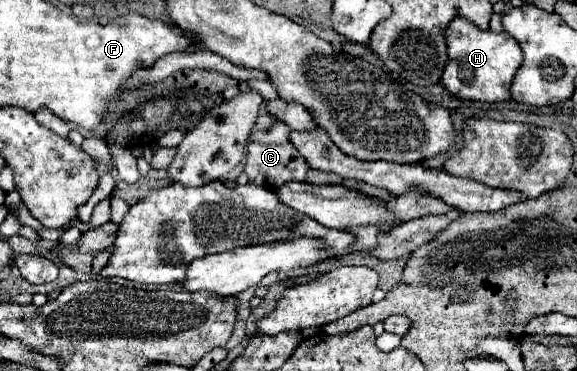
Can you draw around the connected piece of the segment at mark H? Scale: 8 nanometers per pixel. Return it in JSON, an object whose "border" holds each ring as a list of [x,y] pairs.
{"border":[[[453,19],[447,27],[447,47],[449,59],[441,81],[453,95],[481,103],[497,103],[511,99],[511,81],[523,63],[523,53],[509,33],[481,31],[465,19]]]}

